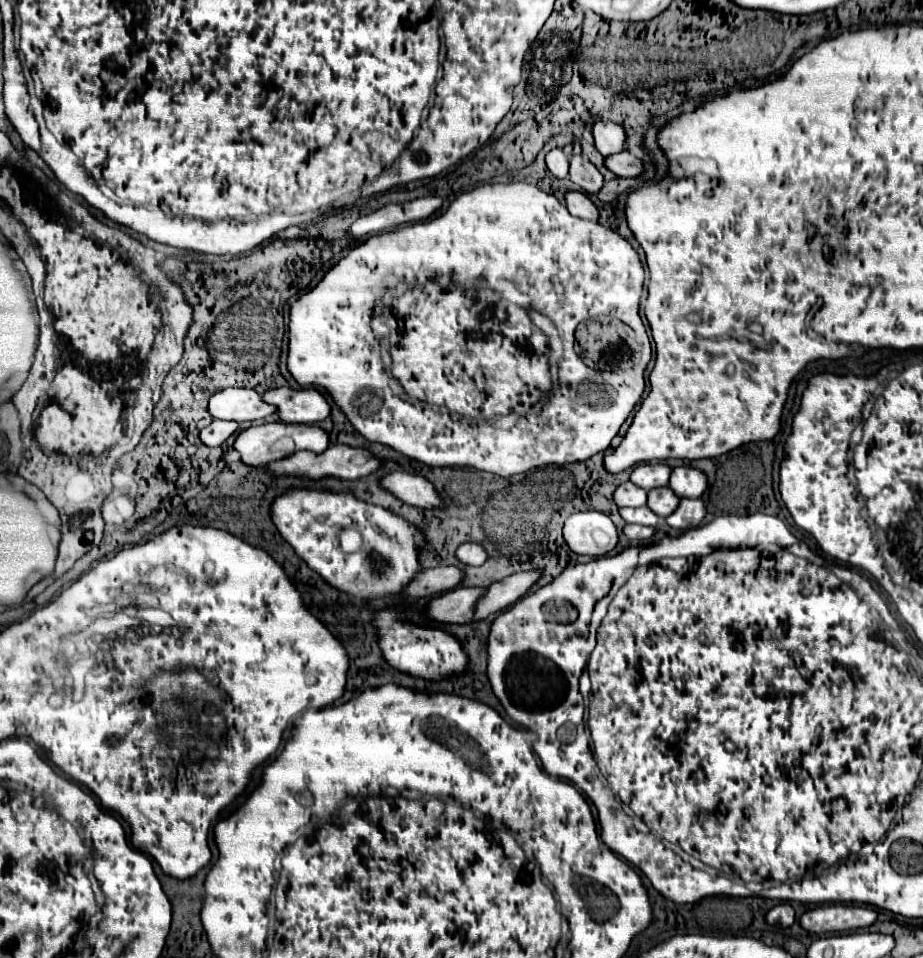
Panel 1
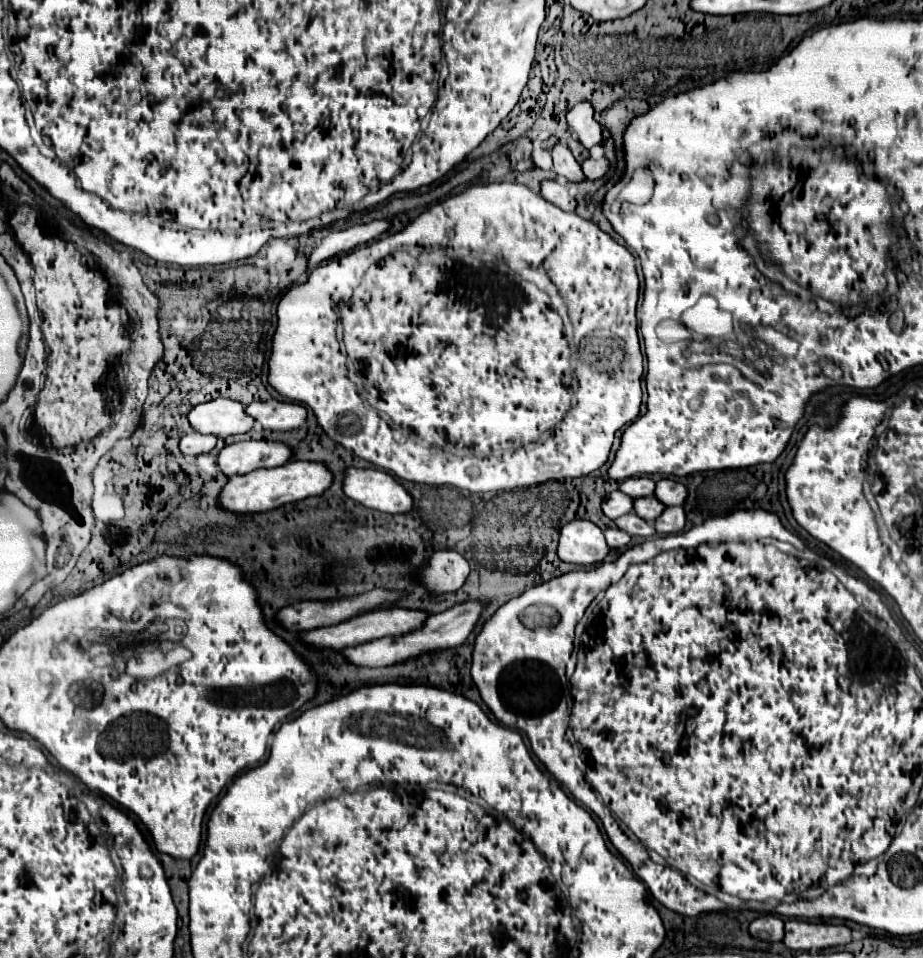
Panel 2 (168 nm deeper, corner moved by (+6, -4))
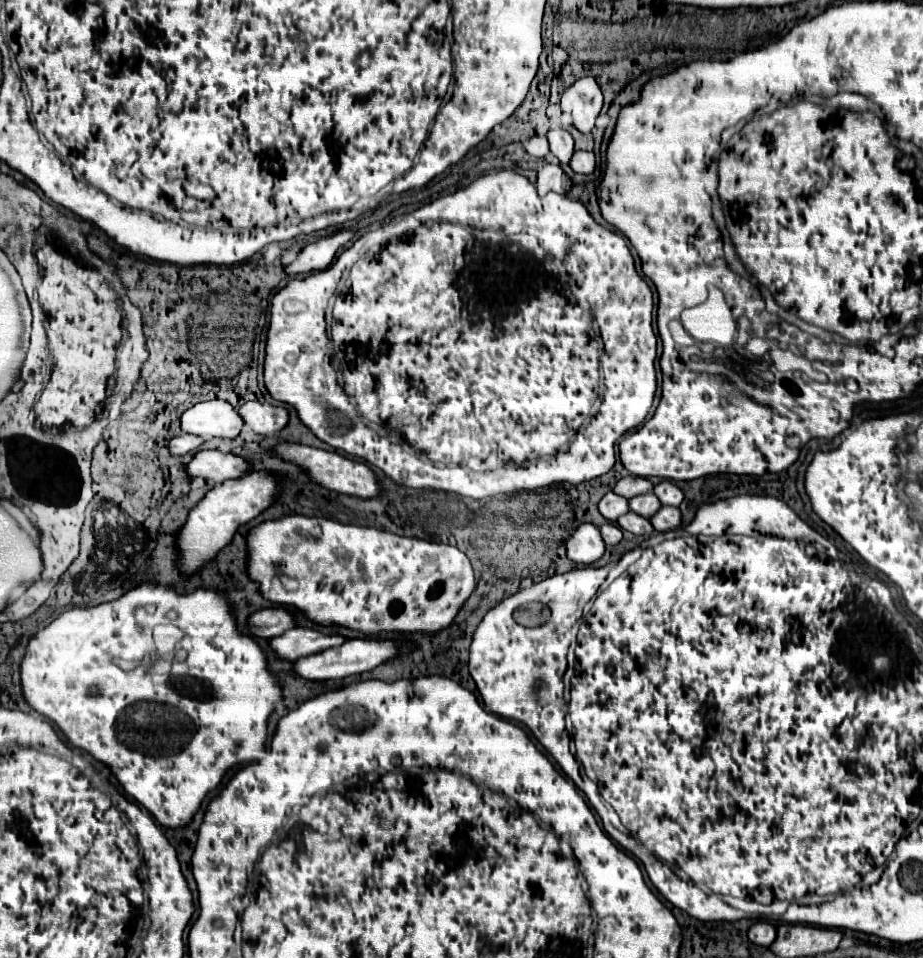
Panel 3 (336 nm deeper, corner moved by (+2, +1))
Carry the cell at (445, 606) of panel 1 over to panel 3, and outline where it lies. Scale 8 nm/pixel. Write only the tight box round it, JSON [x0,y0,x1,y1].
[271,628,347,660]

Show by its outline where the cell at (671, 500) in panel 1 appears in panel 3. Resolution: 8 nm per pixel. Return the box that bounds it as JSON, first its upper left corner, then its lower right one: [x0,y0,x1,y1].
[629,492,661,518]

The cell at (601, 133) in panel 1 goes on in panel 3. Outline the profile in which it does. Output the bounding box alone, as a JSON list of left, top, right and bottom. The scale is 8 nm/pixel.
[561,78,603,134]

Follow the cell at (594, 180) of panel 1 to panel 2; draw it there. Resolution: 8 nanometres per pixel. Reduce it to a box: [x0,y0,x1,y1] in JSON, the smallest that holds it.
[551,143,583,181]

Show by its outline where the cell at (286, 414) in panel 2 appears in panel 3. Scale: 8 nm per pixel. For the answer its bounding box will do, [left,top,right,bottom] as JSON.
[239,402,289,436]

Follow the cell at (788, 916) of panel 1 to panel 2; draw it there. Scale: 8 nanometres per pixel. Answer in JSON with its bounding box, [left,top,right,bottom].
[749,915,783,941]

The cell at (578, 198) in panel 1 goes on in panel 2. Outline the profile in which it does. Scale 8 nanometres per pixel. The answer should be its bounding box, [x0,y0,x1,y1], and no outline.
[539,181,575,211]

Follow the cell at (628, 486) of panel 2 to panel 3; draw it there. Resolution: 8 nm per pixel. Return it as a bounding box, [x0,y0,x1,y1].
[613,476,653,498]

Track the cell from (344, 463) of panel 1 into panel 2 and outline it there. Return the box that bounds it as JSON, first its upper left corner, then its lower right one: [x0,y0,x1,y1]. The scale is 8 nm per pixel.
[219,461,333,515]

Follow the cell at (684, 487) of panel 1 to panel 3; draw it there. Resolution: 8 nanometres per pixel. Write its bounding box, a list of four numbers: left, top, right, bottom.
[655,480,683,506]

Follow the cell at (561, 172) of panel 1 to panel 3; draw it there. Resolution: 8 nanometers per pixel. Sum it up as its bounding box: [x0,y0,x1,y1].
[527,136,549,158]

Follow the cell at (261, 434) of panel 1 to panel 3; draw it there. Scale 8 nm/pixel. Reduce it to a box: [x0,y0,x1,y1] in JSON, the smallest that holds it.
[187,450,253,484]

